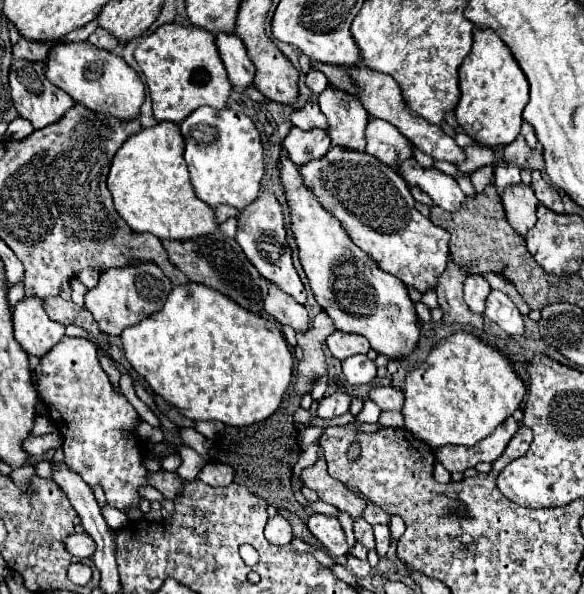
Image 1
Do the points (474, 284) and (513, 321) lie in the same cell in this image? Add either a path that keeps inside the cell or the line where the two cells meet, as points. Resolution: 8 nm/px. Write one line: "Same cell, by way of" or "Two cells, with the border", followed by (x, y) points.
Two cells, with the border (483, 314), (483, 312), (485, 311), (486, 299), (488, 298), (488, 295), (490, 294), (490, 291), (492, 289)

